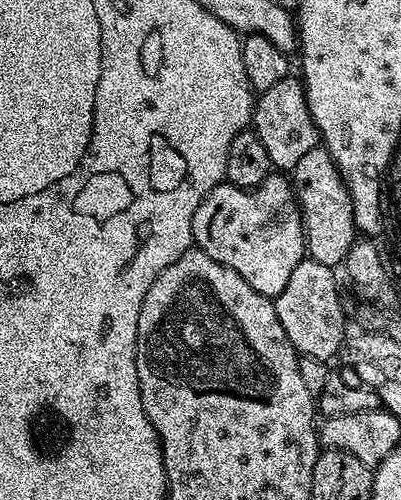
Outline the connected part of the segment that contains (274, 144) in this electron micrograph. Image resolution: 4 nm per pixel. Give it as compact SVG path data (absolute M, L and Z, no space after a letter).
M290 75L260 92L253 108L252 128L276 170L291 171L299 158L318 146L320 135L306 104L305 87L300 78Z

